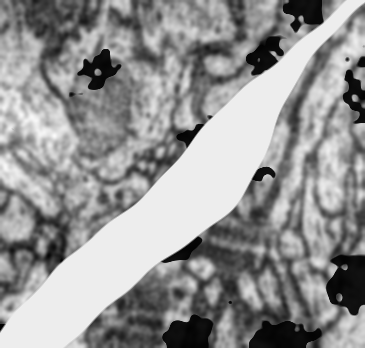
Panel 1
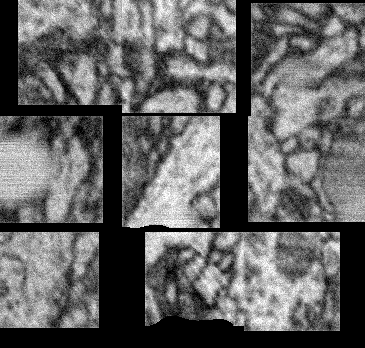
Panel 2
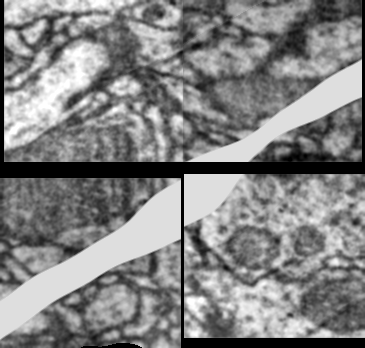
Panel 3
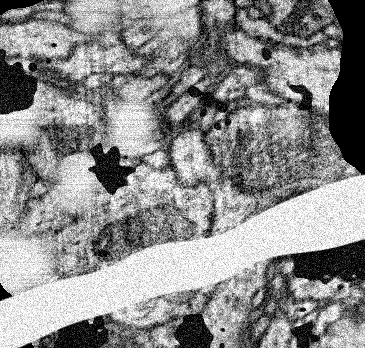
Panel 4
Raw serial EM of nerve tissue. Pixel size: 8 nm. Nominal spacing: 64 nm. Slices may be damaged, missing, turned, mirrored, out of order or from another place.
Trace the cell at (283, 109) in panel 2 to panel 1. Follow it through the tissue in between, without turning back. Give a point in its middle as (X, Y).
(16, 224)

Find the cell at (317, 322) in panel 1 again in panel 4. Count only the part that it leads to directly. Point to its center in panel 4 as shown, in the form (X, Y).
(171, 47)

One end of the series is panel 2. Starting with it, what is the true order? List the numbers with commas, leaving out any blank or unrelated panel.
2, 3, 4, 1

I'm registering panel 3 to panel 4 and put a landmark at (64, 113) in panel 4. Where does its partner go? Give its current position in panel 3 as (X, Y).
(279, 74)

